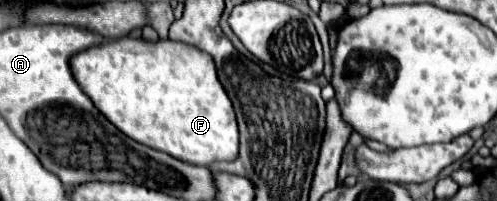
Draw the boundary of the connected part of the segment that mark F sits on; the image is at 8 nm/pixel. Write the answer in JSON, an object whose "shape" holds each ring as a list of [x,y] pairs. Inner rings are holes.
{"shape":[[[121,38],[117,42],[105,42],[101,46],[93,46],[85,52],[79,52],[71,58],[71,70],[75,74],[75,78],[79,80],[79,86],[85,90],[85,94],[93,100],[93,104],[123,132],[127,134],[129,138],[137,140],[139,144],[145,144],[149,148],[155,148],[155,150],[161,150],[165,154],[171,154],[173,158],[179,158],[183,162],[189,162],[189,164],[195,164],[195,166],[209,166],[209,162],[219,162],[219,160],[225,160],[225,162],[233,162],[237,156],[239,156],[239,130],[237,130],[237,122],[235,122],[235,112],[233,112],[233,104],[229,100],[229,96],[225,94],[221,82],[217,80],[217,72],[215,72],[215,64],[213,64],[213,58],[189,44],[183,44],[183,42],[171,42],[171,40],[159,40],[159,42],[145,42],[145,40],[135,40],[135,38]]]}

